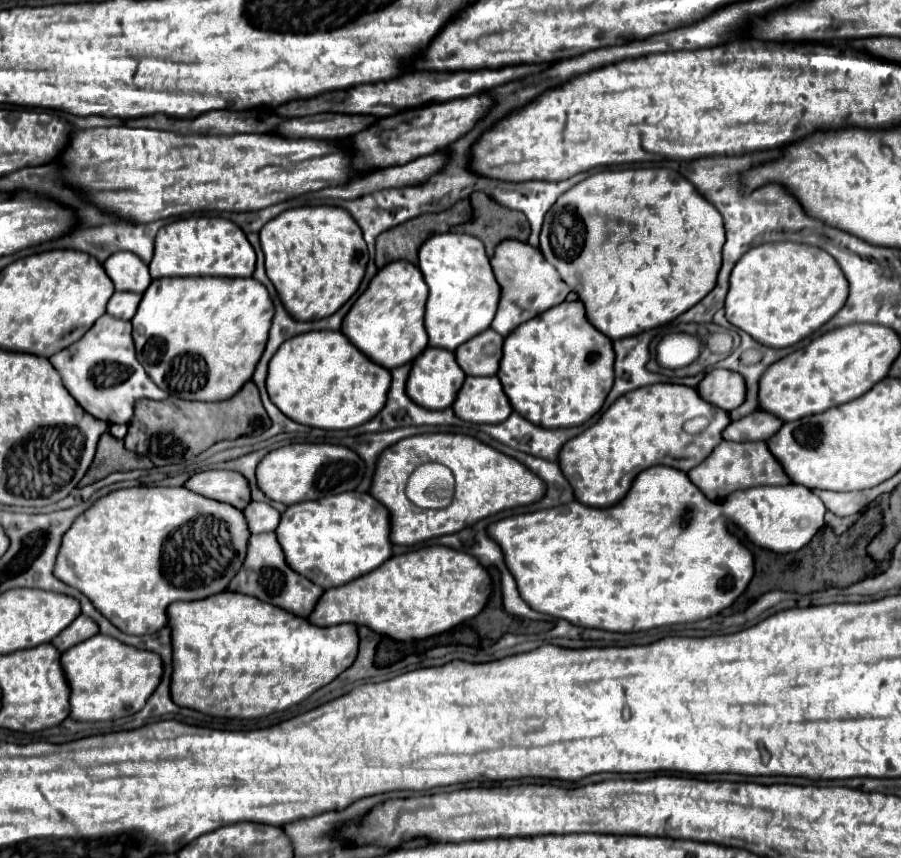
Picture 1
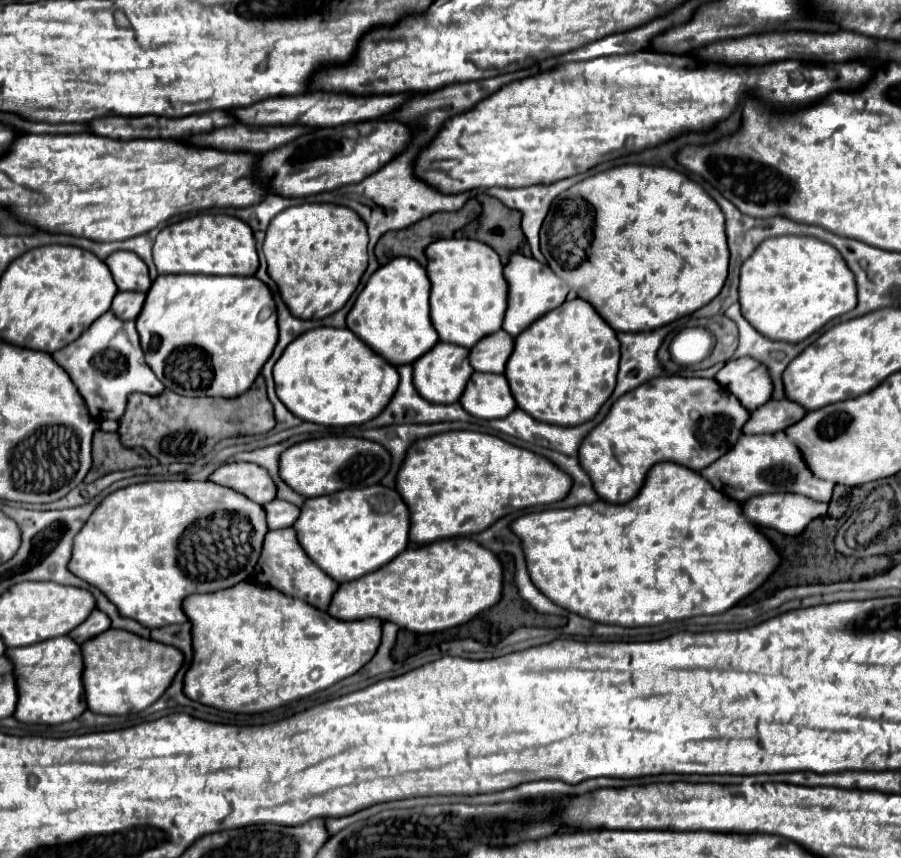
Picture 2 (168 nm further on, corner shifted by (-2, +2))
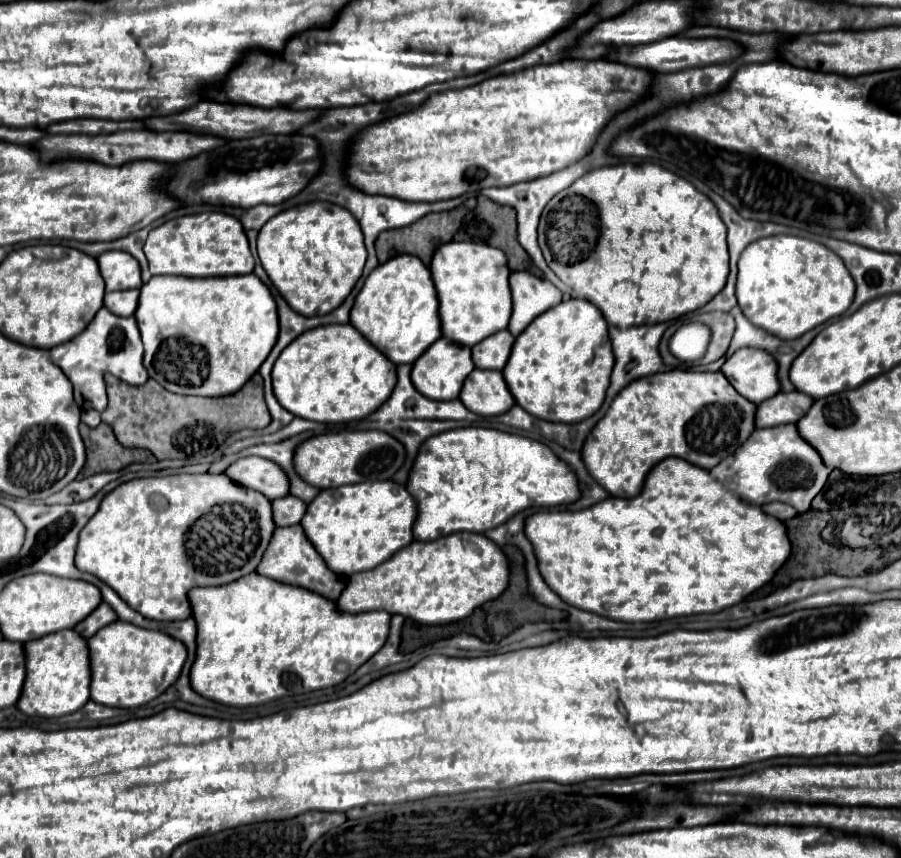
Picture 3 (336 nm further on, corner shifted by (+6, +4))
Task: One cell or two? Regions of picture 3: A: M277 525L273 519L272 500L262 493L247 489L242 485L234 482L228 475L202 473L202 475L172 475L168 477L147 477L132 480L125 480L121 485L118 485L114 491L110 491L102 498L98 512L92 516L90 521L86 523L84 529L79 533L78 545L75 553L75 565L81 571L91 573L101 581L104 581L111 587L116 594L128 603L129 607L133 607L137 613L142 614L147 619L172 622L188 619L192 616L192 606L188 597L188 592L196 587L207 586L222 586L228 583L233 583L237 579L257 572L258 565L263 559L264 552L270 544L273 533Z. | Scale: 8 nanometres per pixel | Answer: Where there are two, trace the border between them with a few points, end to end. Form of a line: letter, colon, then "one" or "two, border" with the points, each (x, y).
A: one

